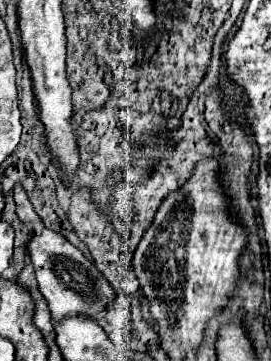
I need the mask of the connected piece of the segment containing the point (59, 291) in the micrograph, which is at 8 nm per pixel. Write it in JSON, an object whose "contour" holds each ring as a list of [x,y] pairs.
{"contour":[[[45,227],[37,229],[27,243],[27,253],[35,267],[39,291],[43,293],[43,297],[49,303],[53,321],[59,321],[61,317],[65,317],[69,313],[81,313],[81,315],[93,317],[95,313],[103,311],[109,301],[113,301],[115,295],[109,287],[109,281],[61,233],[45,229]]]}

